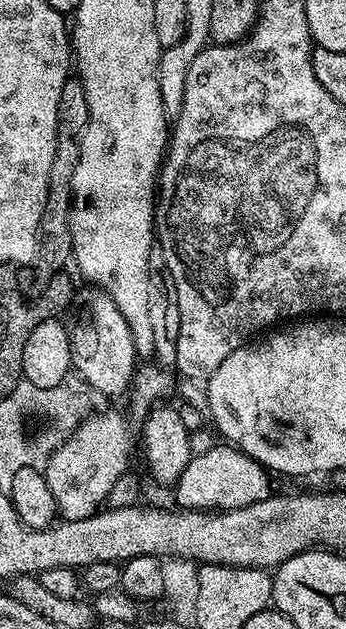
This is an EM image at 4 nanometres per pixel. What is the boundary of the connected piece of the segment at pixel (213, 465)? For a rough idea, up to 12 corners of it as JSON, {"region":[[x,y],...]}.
{"region":[[229,443],[191,456],[172,492],[184,509],[271,497],[268,470]]}

